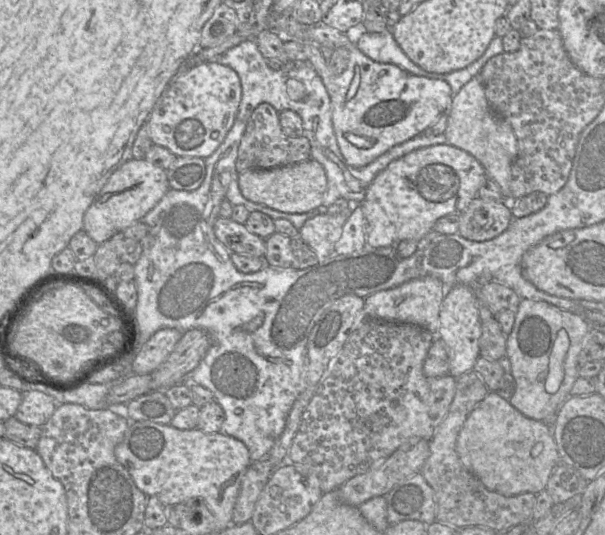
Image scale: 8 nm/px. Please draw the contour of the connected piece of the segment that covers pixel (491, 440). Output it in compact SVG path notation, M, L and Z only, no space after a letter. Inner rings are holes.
M489 392L469 414L458 435L456 450L469 472L487 489L504 496L525 492L537 495L546 489L550 475L561 462L547 425L527 418L495 392Z

